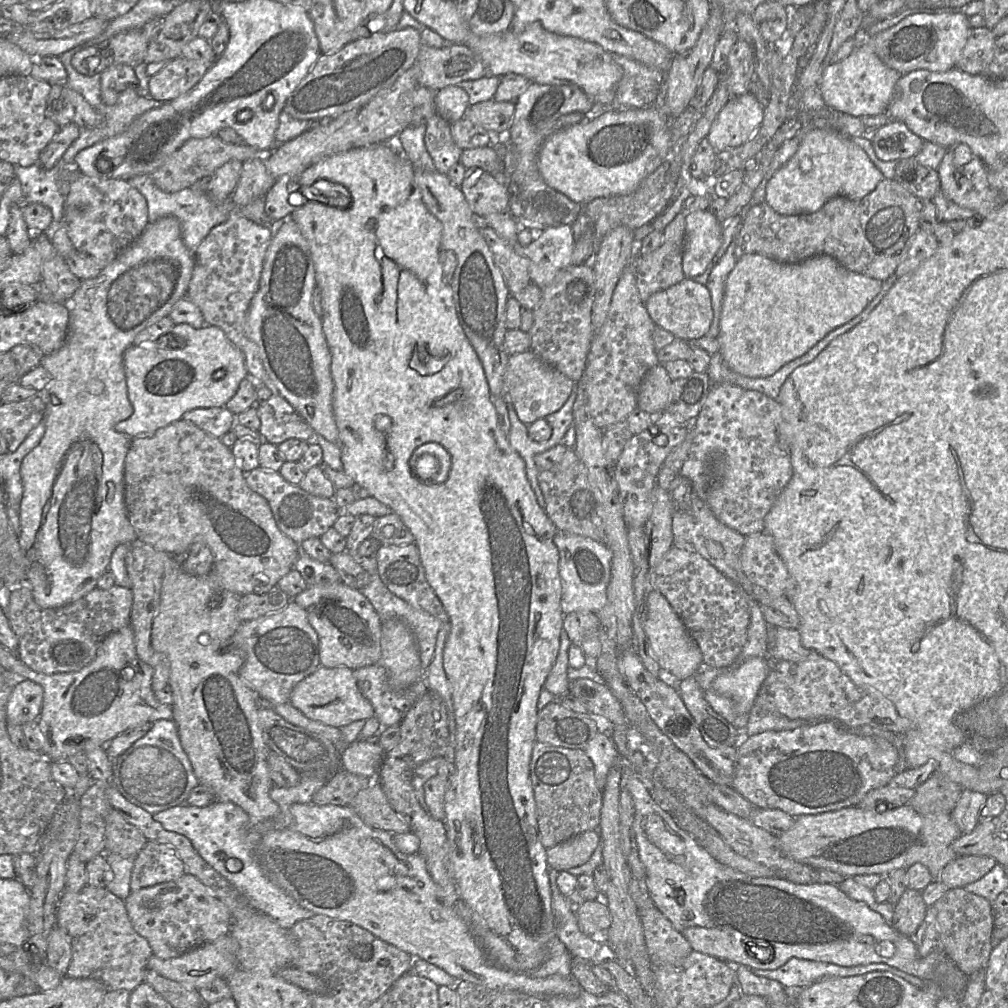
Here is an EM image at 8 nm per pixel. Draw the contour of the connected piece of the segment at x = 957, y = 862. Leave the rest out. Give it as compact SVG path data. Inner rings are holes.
M957 856L941 871L939 881L949 889L964 888L984 877L997 861L988 856Z

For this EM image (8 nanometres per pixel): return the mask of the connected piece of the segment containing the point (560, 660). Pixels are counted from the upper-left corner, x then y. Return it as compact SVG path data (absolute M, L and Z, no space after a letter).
M564 629L560 634L559 650L554 661L554 664L546 678L544 689L554 695L555 699L559 700L569 693L569 681L567 670L568 650L572 644Z

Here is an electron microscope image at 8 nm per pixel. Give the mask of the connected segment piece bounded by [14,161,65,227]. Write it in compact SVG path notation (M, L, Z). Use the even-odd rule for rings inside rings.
M38 163L30 167L14 165L15 178L21 183L23 203L39 203L48 207L53 215L53 227L63 224L65 197L59 188L61 163L45 170Z

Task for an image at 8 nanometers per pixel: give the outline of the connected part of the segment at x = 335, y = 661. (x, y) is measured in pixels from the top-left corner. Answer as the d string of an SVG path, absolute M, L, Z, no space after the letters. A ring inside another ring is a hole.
M342 581L329 585L308 586L290 601L306 611L308 620L318 635L321 666L345 666L355 670L379 663L382 622L360 590L351 588Z

